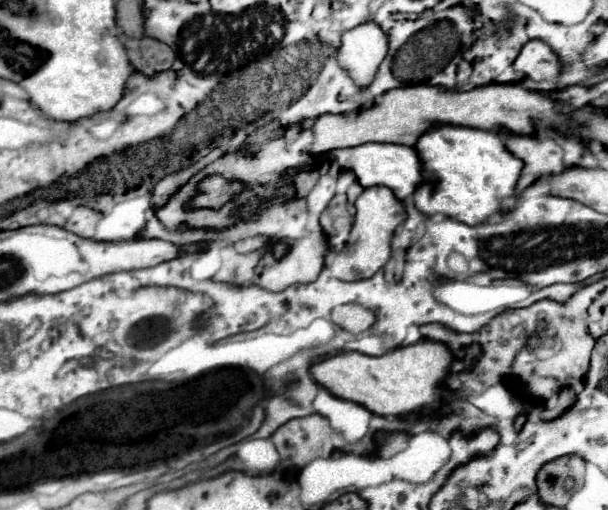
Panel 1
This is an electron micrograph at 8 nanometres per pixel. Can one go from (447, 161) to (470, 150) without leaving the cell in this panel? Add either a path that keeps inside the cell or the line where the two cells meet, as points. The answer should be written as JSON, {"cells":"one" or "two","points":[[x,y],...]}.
{"cells":"one","points":[[471,154]]}

